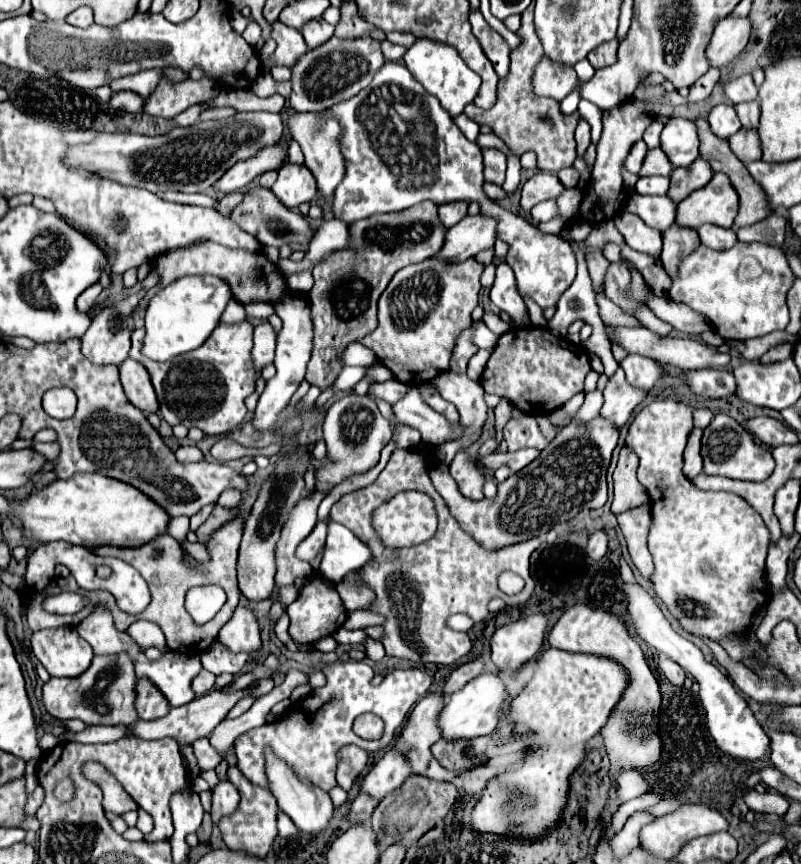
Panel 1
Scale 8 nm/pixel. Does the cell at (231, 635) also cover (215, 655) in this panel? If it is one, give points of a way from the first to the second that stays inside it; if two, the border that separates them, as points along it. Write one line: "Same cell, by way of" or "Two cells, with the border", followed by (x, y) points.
Two cells, with the border (215, 641), (219, 642), (221, 645), (224, 645), (229, 651), (237, 653), (248, 653), (252, 656)

